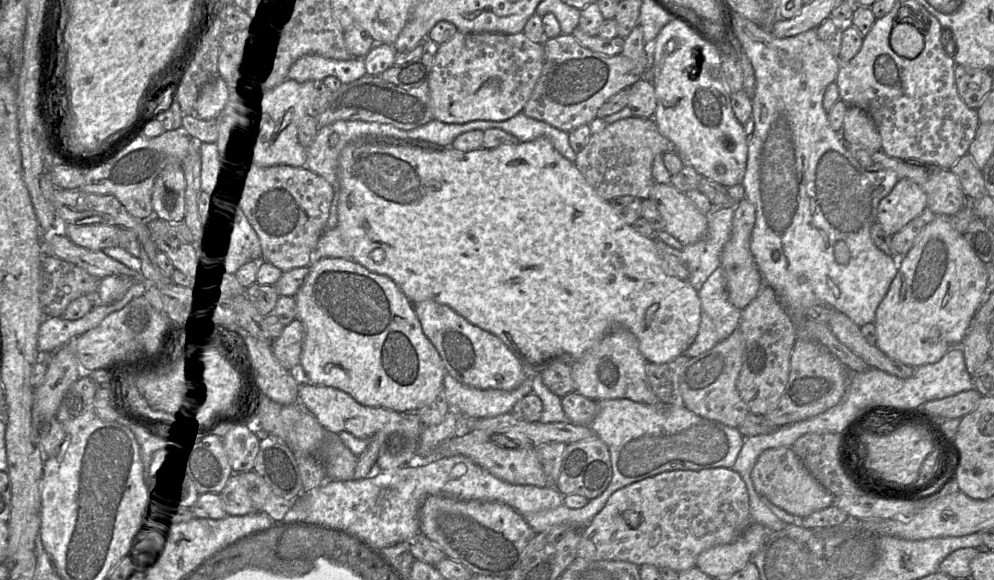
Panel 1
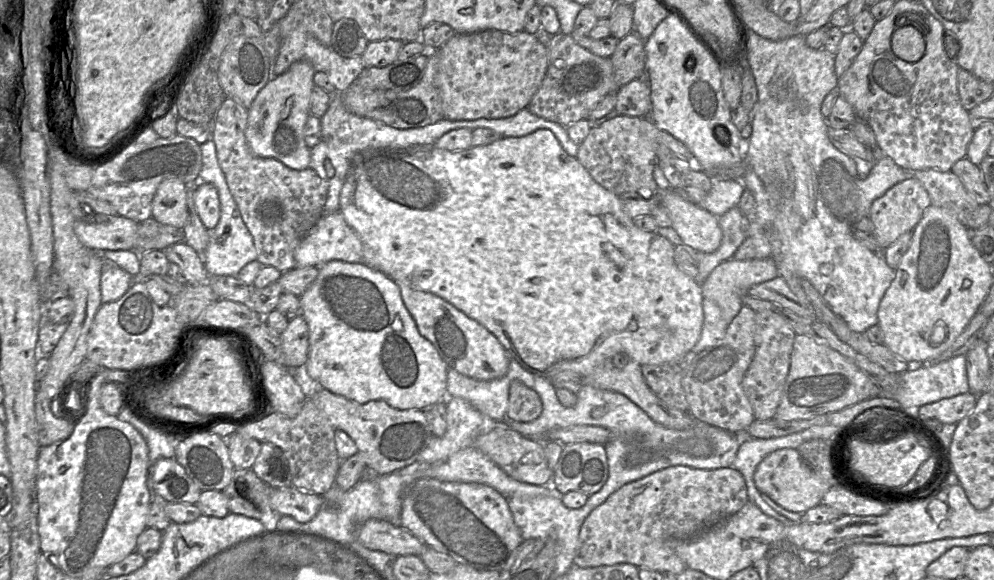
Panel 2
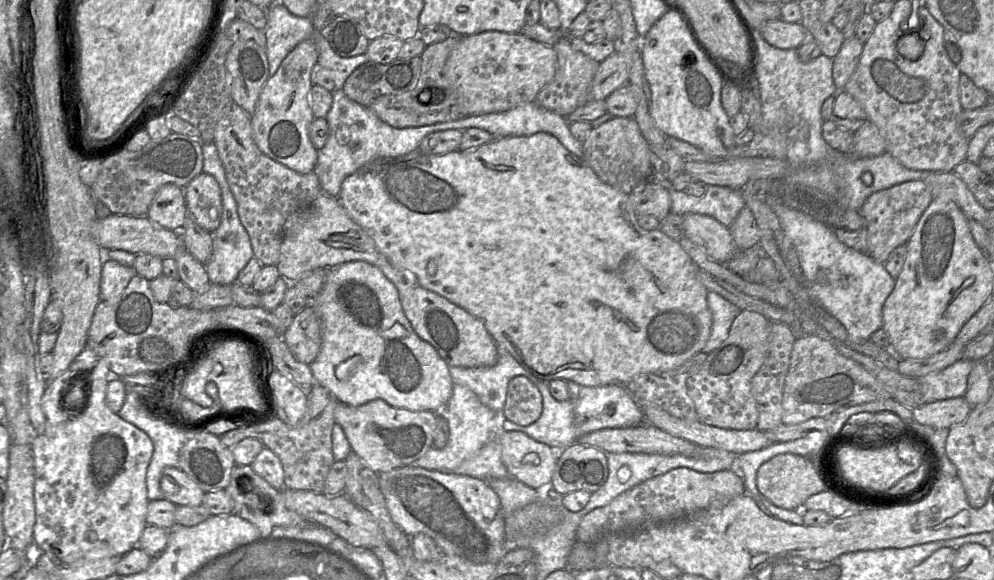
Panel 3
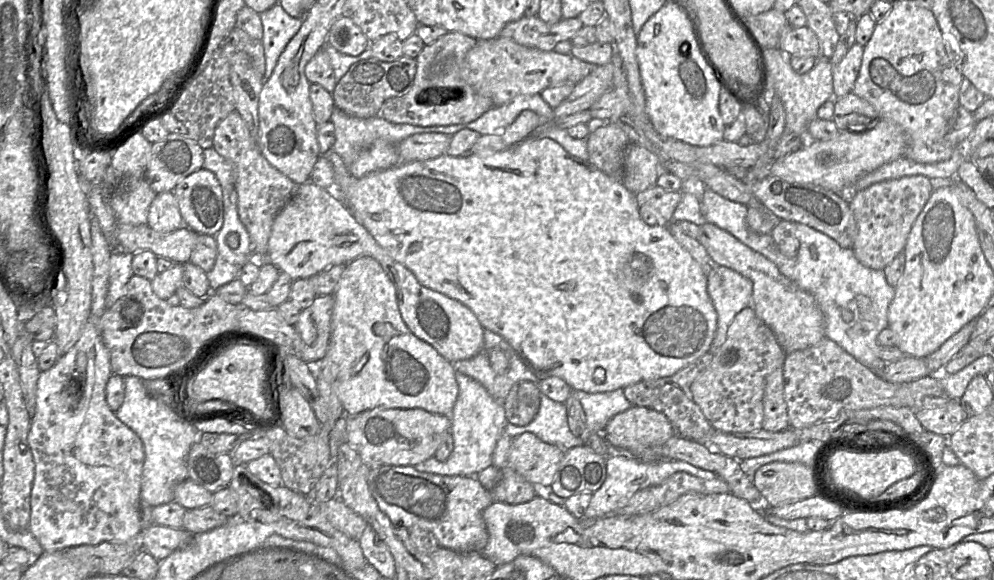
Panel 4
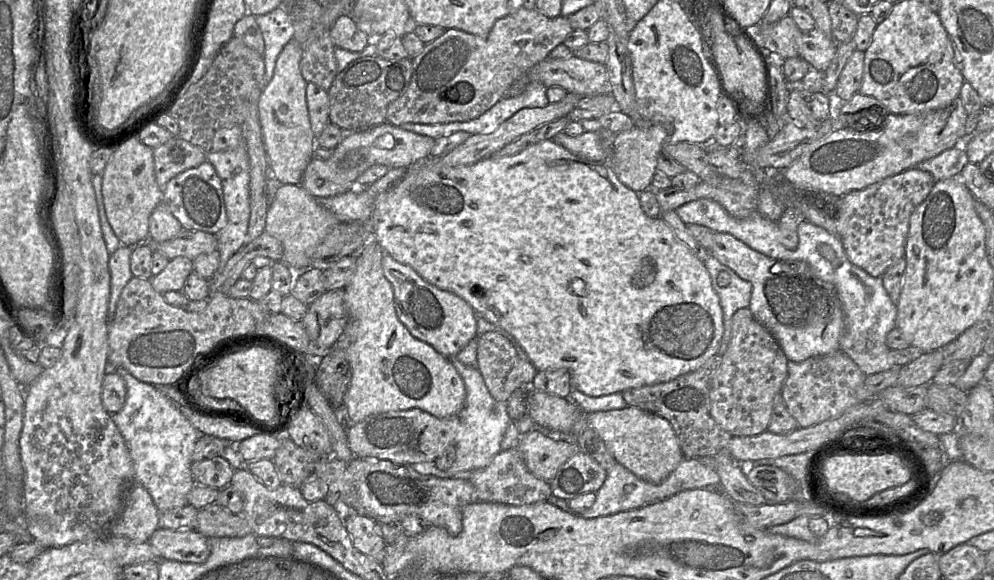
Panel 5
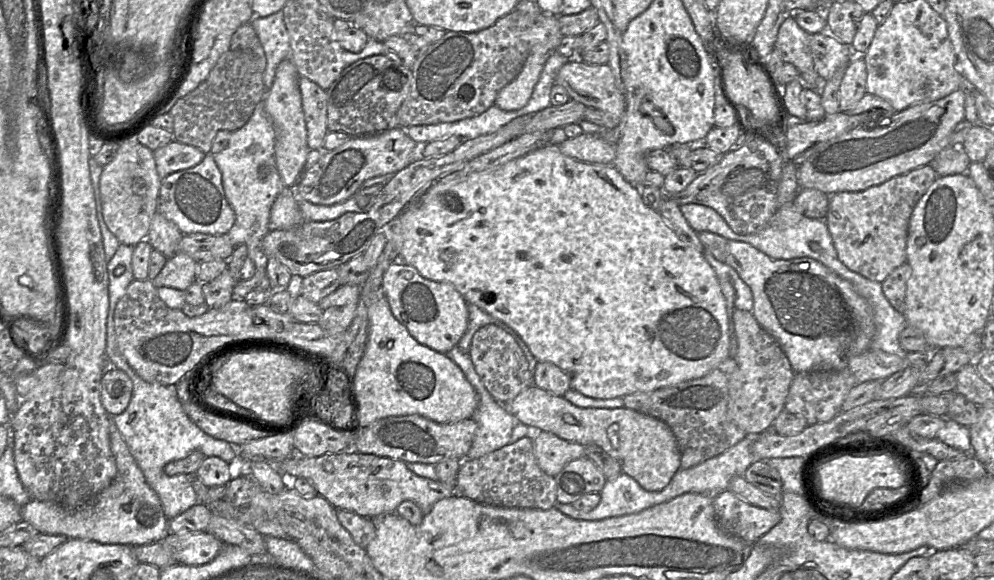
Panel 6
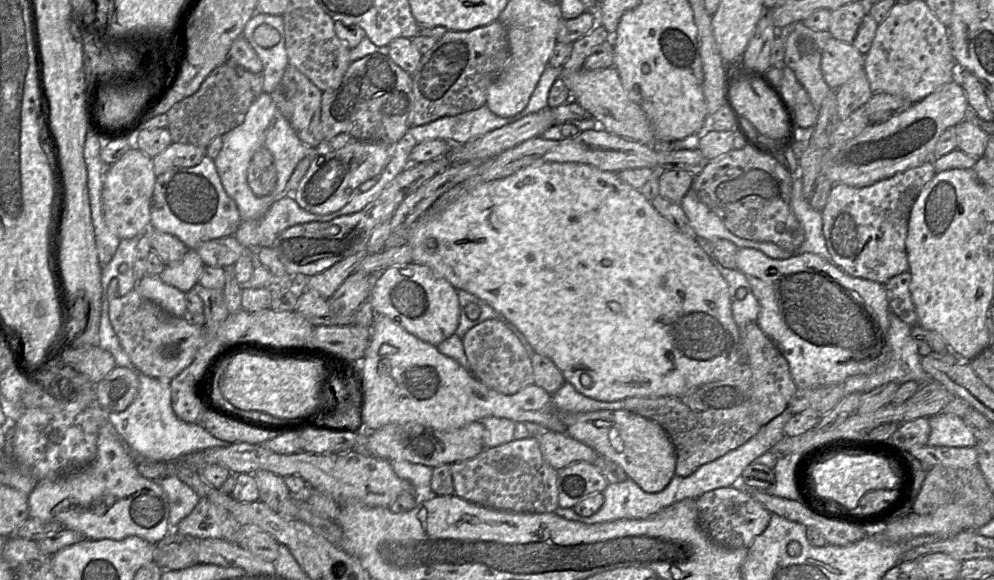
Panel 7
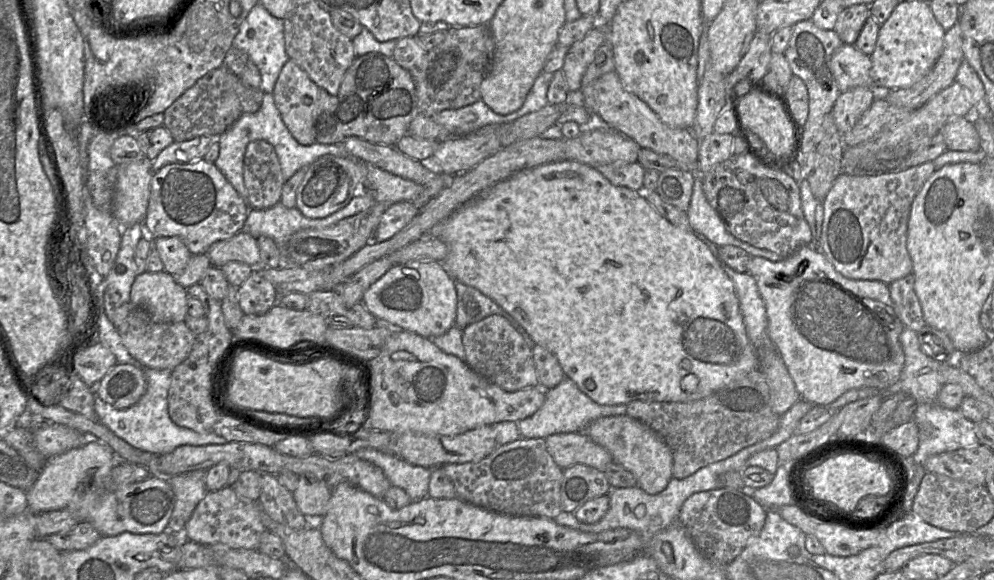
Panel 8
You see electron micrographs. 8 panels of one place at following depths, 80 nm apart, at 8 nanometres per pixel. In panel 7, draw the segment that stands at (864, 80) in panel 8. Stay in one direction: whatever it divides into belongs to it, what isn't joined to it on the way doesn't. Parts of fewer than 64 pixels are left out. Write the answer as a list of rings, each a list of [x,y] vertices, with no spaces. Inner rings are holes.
[[[831,37],[821,57],[821,71],[830,89],[838,89],[859,71],[864,70],[864,56],[852,44]]]

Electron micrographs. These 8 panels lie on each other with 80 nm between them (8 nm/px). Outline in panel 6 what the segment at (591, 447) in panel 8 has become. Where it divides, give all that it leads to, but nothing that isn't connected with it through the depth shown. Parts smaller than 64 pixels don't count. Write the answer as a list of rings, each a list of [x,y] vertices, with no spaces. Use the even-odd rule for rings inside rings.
[[[533,431],[533,450],[538,466],[555,477],[569,462],[585,456],[583,445],[547,431]]]

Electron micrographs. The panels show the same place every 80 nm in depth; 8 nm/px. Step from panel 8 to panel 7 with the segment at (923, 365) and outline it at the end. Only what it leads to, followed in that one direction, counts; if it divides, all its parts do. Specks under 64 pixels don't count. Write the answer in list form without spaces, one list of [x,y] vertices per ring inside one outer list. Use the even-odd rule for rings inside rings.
[[[891,312],[888,329],[887,360],[871,374],[859,374],[848,377],[843,382],[844,396],[851,393],[868,393],[869,391],[889,382],[901,385],[908,381],[916,381],[919,384],[935,381],[932,380],[930,375],[923,369],[921,365],[921,357],[917,345],[911,336],[911,326],[903,322],[896,316],[896,314]],[[939,413],[928,419],[931,430],[926,445],[976,447],[976,438],[961,417]]]

